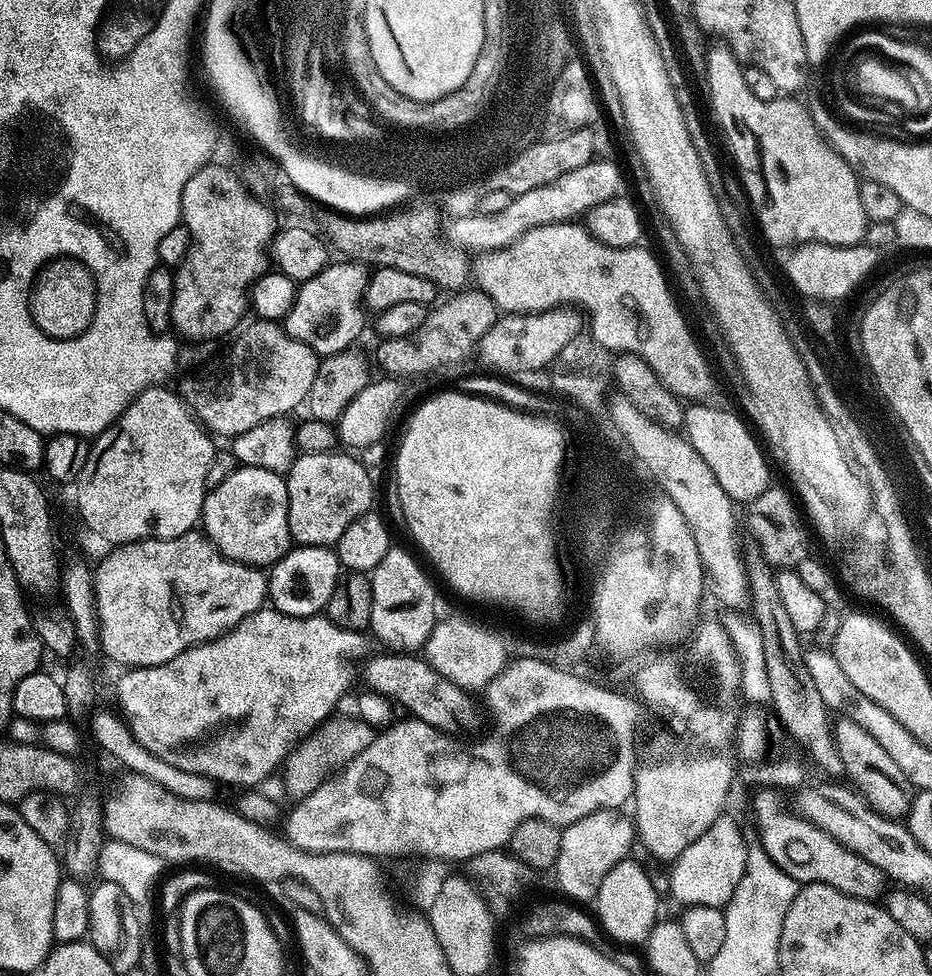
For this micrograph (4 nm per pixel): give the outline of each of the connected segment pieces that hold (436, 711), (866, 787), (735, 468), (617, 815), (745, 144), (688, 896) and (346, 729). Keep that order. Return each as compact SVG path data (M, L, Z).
M385 652L372 657L364 668L365 687L382 693L388 699L404 704L411 717L434 726L437 731L458 734L462 728L472 727L478 716L476 706L467 691L463 691L452 681L438 674L429 663L419 655L408 652Z
M837 719L834 737L843 775L848 775L847 783L864 797L875 812L891 820L903 821L908 815L914 795L912 783L906 778L906 774L898 770L895 762L887 756L886 750L882 750L882 746L874 738L870 738L870 734L866 734L866 730L858 726L858 722Z
M696 402L685 407L683 431L694 450L698 450L702 458L706 458L706 466L714 470L718 486L722 486L722 490L726 490L728 497L737 505L747 506L770 487L769 461L765 459L755 435L743 419L740 421L734 413L708 403L712 402Z
M600 808L594 814L586 814L586 818L578 818L578 822L563 825L560 833L560 845L558 846L558 858L556 859L556 867L554 875L560 883L560 888L565 897L572 902L584 902L580 900L595 901L598 890L602 886L602 878L606 878L606 874L610 874L610 870L614 870L614 866L618 866L618 862L629 859L632 848L632 840L637 839L636 829L633 821L624 817L623 811L615 808Z
M716 47L709 51L708 65L703 73L708 79L708 100L728 139L728 148L740 167L744 192L756 211L756 220L760 223L765 238L780 248L785 247L784 249L797 244L833 244L849 248L852 244L861 243L870 222L862 210L860 180L856 171L824 139L803 103L799 104L796 98L763 100L756 97L746 87L744 68L736 55L728 48Z
M725 814L702 834L682 854L677 860L671 861L672 877L668 884L672 887L672 896L680 903L680 906L693 908L694 906L714 906L724 908L731 900L735 887L738 886L739 879L746 870L746 842L743 841L741 825L732 821L731 815Z
M355 715L339 716L325 720L315 732L301 740L284 761L284 788L290 795L296 796L292 798L310 795L322 781L349 764L355 756L362 754L366 746L370 746L374 735L373 728L366 726L366 722L362 722Z

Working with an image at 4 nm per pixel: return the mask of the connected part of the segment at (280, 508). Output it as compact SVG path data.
M236 467L226 482L205 495L202 531L227 560L251 564L261 570L276 564L294 544L285 477L261 468Z

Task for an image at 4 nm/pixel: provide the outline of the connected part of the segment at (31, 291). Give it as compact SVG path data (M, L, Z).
M56 252L47 257L39 266L38 276L28 279L23 291L24 312L28 312L36 338L64 345L84 340L98 310L97 280L91 264L75 260L72 254Z

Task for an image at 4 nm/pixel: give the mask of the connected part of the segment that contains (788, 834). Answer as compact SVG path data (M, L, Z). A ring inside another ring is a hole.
M760 790L756 794L752 800L752 808L756 811L754 823L760 832L761 845L773 862L800 886L825 884L834 886L834 890L842 890L842 894L850 894L850 898L873 902L879 901L885 895L886 878L882 870L878 870L878 866L870 866L866 858L858 858L858 854L846 850L846 846L830 838L830 834L818 830L818 826L803 820L799 814L786 812L775 791Z

